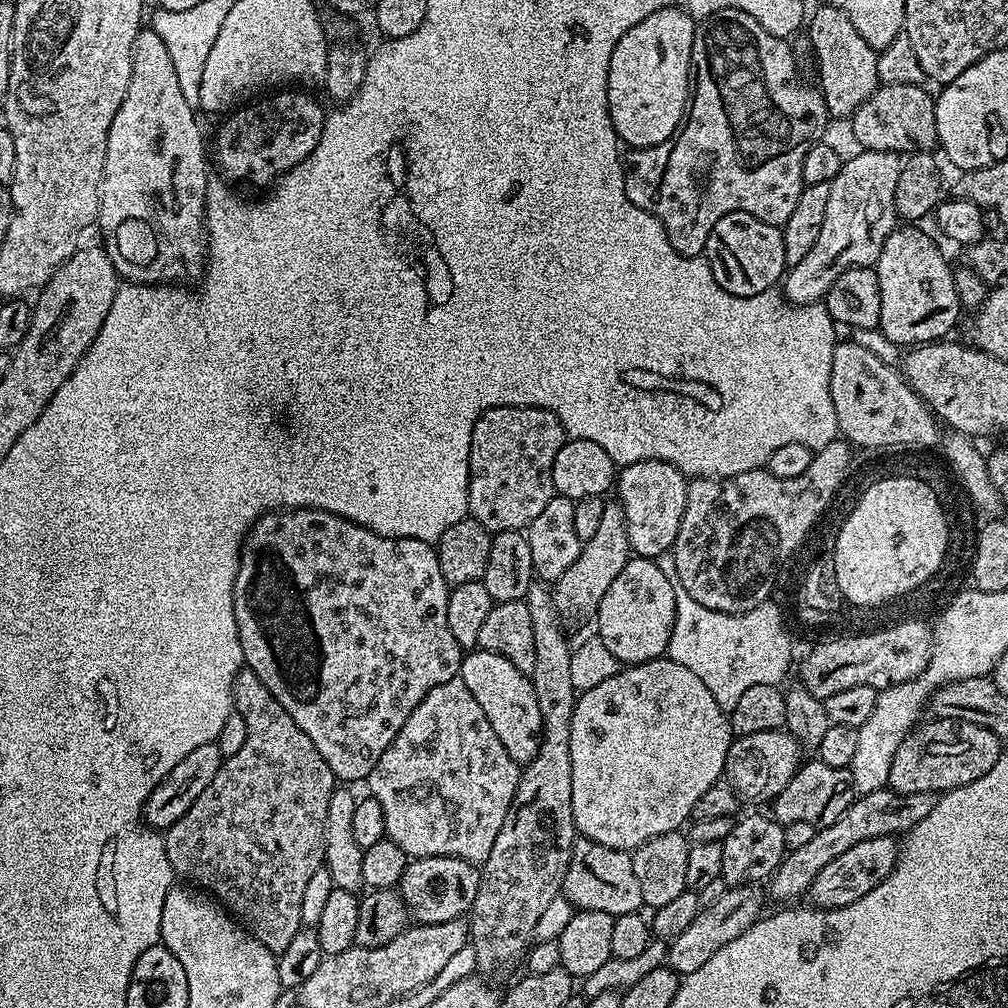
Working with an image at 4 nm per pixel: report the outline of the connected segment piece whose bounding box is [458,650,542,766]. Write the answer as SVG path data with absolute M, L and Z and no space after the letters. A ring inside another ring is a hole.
M472 650L460 661L458 679L466 682L466 690L474 694L478 706L482 706L486 718L490 718L490 726L494 726L494 734L498 734L502 746L506 746L506 754L518 765L529 764L542 742L542 713L538 711L531 675L506 662L502 654Z

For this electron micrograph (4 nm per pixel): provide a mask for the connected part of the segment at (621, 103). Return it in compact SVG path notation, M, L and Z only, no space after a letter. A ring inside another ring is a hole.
M681 8L654 10L654 14L642 18L638 26L630 26L630 30L622 34L618 46L614 46L608 71L608 109L610 122L621 145L628 147L629 144L632 150L649 148L666 142L666 138L676 133L676 127L683 120L684 110L688 106L696 25L697 21Z

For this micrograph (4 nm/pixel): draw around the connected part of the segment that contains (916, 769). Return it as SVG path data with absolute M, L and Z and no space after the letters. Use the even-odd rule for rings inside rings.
M929 719L929 724L921 723L908 733L894 753L887 787L898 794L943 794L958 786L982 778L998 762L1002 751L1002 741L986 726L978 726L965 720Z

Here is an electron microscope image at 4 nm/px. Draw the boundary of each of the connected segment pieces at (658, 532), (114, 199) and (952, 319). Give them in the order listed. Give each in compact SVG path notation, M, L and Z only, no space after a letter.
M656 459L626 464L617 473L614 492L620 495L617 497L624 511L629 549L640 558L660 558L663 552L664 555L671 553L686 508L688 480L684 473Z
M148 26L148 96L144 96L144 92L126 90L126 98L122 98L122 106L118 106L114 122L110 122L98 217L98 229L104 235L102 247L116 268L117 277L133 284L199 281L204 275L208 254L204 203L210 183L210 152L204 149L204 132L196 121L197 109L194 104L192 109L192 104L193 101L182 94L166 42Z
M900 226L886 238L882 254L875 262L876 277L882 294L882 314L879 329L890 342L899 346L931 344L945 339L944 336L960 320L962 309L958 290L954 290L953 265L948 265L940 248L920 229L920 226Z

